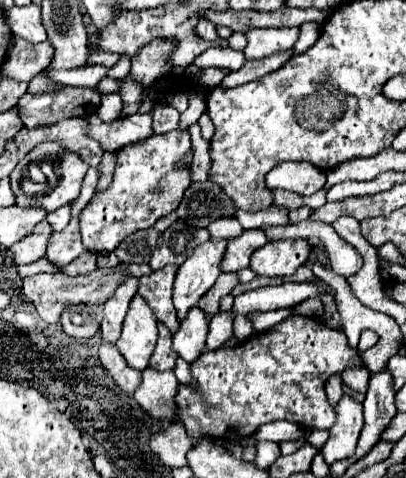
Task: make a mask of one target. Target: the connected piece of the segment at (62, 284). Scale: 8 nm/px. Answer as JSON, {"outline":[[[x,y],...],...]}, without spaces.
{"outline":[[[138,264],[138,266],[128,266],[128,270],[116,268],[114,274],[110,270],[94,270],[88,276],[76,276],[76,278],[70,278],[62,272],[58,272],[58,274],[36,274],[36,276],[28,276],[22,280],[22,294],[36,306],[40,318],[46,324],[56,324],[60,320],[60,314],[62,314],[66,304],[88,304],[88,306],[104,304],[114,294],[114,290],[120,286],[124,276],[140,278],[140,276],[150,274],[150,272],[152,270],[148,264]]]}

